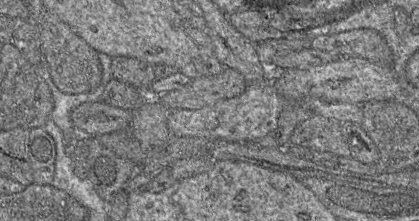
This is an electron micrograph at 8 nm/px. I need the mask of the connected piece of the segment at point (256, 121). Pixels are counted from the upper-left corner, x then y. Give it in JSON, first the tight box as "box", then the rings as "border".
{"box":[168,82,286,142],"border":[[[272,82],[248,85],[239,96],[223,99],[198,110],[170,110],[168,126],[174,137],[201,137],[229,142],[256,142],[278,126],[279,116],[286,106]]]}

